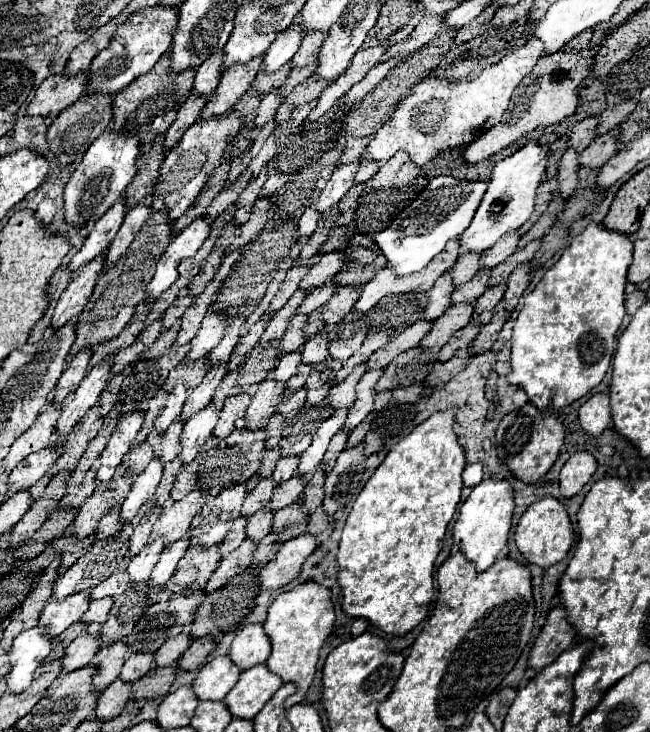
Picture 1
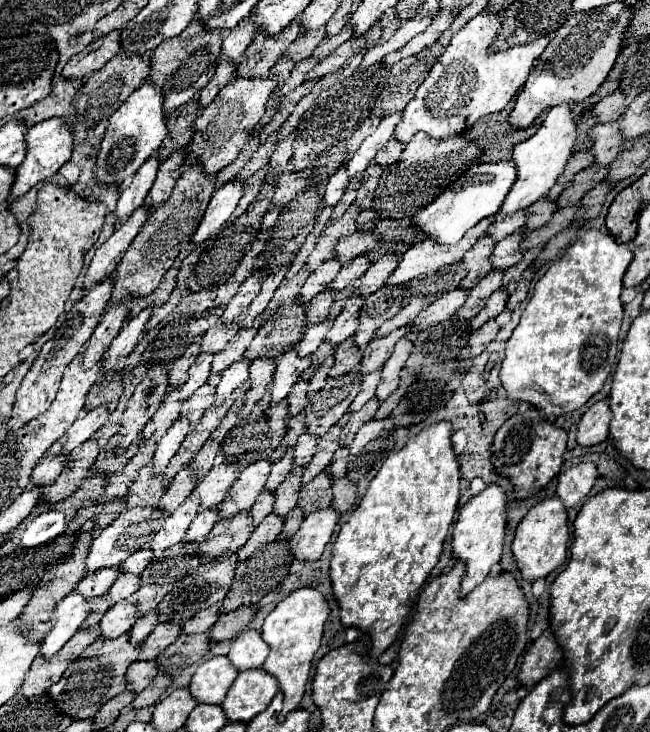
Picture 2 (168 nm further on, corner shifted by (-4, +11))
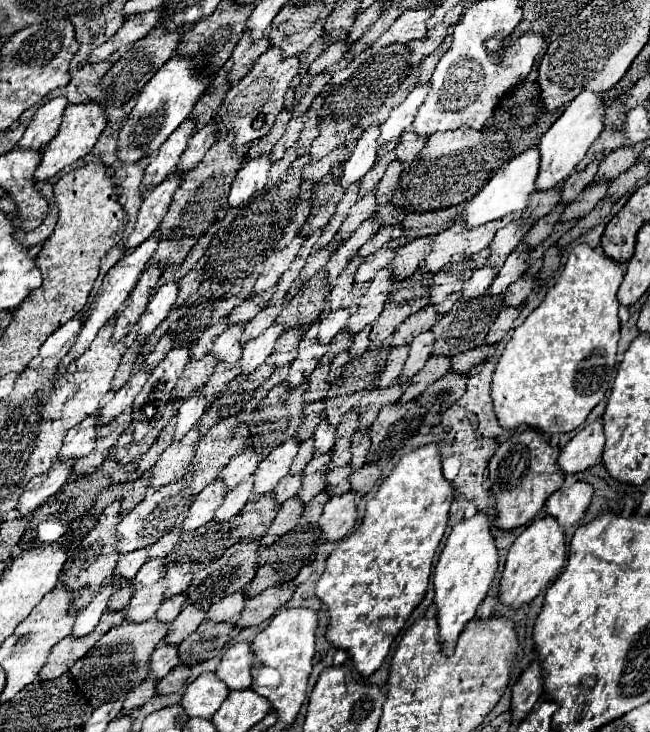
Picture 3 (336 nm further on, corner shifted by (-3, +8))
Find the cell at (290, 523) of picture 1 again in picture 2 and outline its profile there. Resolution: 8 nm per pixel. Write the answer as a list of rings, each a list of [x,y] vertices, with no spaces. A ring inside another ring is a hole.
[[[324,470],[300,490],[298,506],[304,508],[304,514],[310,514],[330,506],[330,502],[332,502],[332,472]]]

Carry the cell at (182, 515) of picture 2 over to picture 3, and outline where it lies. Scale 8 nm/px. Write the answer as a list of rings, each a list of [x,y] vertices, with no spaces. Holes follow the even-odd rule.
[[[221,481],[211,483],[211,487],[205,487],[205,489],[195,497],[195,501],[193,501],[191,507],[189,507],[189,513],[187,513],[187,517],[185,517],[183,525],[181,525],[183,533],[195,531],[195,529],[199,529],[201,525],[209,523],[211,517],[213,517],[213,513],[215,513],[215,509],[217,509],[219,503],[223,501],[225,493],[227,493],[227,489],[225,489],[225,485],[223,485]]]

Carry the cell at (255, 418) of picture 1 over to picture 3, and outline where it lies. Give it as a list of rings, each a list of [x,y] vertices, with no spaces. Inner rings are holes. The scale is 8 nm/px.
[[[303,339],[297,347],[297,357],[291,363],[289,369],[289,379],[287,379],[287,387],[295,389],[299,387],[317,367],[319,359],[329,351],[329,345],[319,345],[317,339]]]

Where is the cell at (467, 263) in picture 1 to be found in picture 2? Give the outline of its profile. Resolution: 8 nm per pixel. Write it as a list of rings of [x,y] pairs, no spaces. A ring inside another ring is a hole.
[[[518,210],[514,214],[510,214],[510,216],[502,216],[500,214],[500,216],[496,216],[496,222],[492,224],[492,228],[488,232],[498,242],[498,240],[510,236],[512,232],[516,232],[518,228],[522,228],[526,224],[526,214],[528,214],[526,210]]]

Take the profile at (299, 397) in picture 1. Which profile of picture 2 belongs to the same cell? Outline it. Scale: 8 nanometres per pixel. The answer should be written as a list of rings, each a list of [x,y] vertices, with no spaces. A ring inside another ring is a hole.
[[[333,356],[328,357],[323,364],[319,367],[315,375],[309,381],[310,393],[309,396],[314,395],[326,385],[330,368],[335,361]]]

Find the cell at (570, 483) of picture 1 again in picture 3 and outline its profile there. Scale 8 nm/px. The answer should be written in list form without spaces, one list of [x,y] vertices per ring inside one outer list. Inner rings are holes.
[[[577,481],[571,487],[557,489],[547,499],[547,513],[559,521],[561,527],[575,525],[587,511],[593,497],[593,487],[587,481]]]

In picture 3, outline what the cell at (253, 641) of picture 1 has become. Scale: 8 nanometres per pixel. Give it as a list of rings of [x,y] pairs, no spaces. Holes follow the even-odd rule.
[[[241,641],[225,651],[215,673],[221,681],[227,683],[229,689],[243,689],[251,685],[253,661],[255,661],[255,653],[251,651],[251,643]]]

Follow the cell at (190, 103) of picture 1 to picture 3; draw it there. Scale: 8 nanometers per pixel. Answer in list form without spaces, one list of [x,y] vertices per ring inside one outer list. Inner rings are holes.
[[[243,35],[243,37],[239,39],[239,43],[235,45],[235,49],[233,49],[233,55],[231,55],[233,67],[229,69],[229,77],[227,77],[227,79],[231,79],[231,83],[241,81],[241,79],[249,73],[249,69],[251,69],[253,63],[257,61],[257,57],[259,57],[261,53],[265,53],[267,49],[269,49],[267,37],[251,43],[251,41],[249,41],[249,35]]]

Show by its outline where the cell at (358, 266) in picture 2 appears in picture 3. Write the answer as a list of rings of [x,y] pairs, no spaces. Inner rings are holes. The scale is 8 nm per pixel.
[[[381,247],[375,255],[367,257],[365,263],[359,265],[357,273],[355,273],[355,283],[365,283],[365,281],[371,281],[375,277],[375,273],[383,267],[387,267],[387,263],[395,257],[395,251],[389,249],[389,247]]]

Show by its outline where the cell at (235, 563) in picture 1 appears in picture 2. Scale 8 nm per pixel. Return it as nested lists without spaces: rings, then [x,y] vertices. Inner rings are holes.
[[[270,514],[262,520],[262,524],[256,526],[256,532],[252,532],[250,540],[244,544],[244,548],[238,550],[238,558],[240,560],[246,560],[250,558],[258,548],[274,542],[278,538],[278,534],[282,532],[282,526],[284,526],[284,518],[282,516],[276,516],[276,514]]]

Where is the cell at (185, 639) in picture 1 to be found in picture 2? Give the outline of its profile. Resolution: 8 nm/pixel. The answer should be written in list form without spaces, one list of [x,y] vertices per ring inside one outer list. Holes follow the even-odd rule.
[[[214,604],[210,608],[206,608],[206,610],[200,610],[200,616],[196,614],[192,620],[186,622],[182,634],[202,634],[202,632],[208,632],[216,624],[220,614],[222,614],[220,604]]]

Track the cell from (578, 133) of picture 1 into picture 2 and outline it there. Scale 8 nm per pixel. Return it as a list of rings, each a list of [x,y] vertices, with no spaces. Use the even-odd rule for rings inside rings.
[[[614,92],[612,96],[602,98],[596,106],[594,106],[594,114],[598,116],[598,122],[610,122],[620,118],[626,112],[628,104],[626,104],[626,94],[624,92]]]

